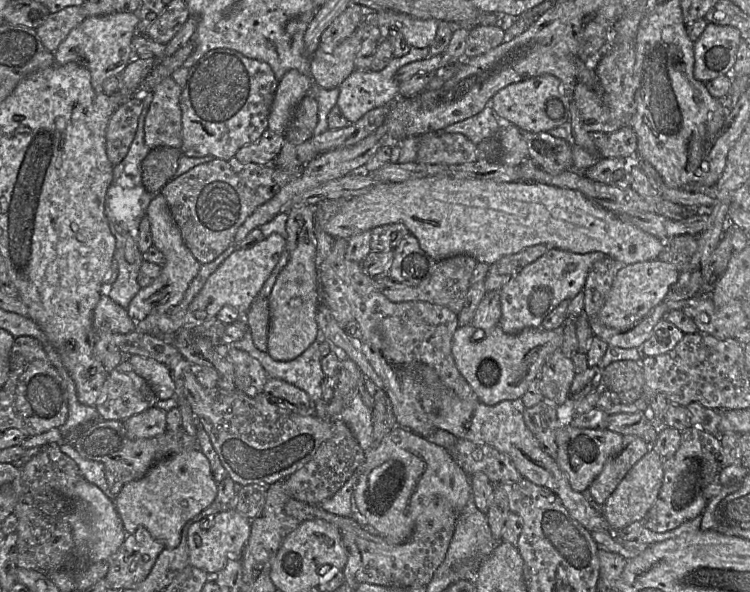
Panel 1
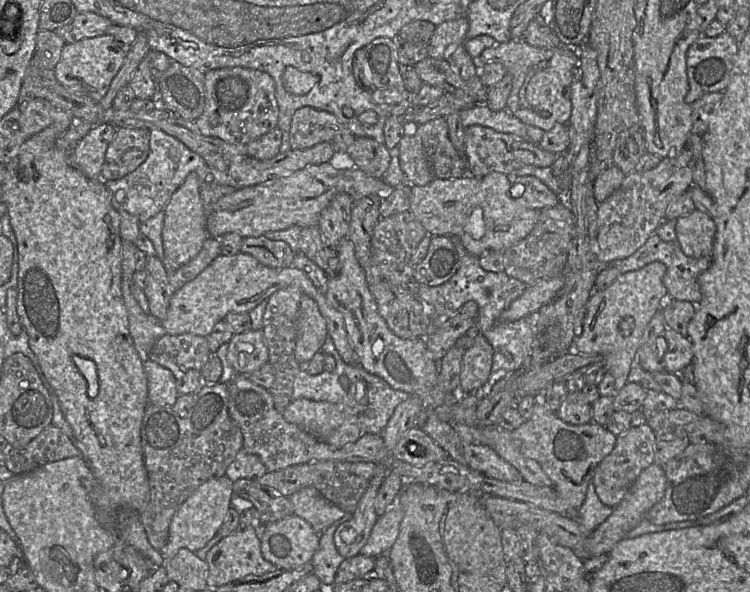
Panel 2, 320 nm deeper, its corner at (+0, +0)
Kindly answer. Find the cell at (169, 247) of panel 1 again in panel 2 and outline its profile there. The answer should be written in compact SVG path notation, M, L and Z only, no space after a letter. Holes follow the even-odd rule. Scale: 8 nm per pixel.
M189 173L164 209L165 217L162 229L164 260L162 262L168 272L168 277L170 271L175 271L193 259L200 252L204 241L209 236L206 230L207 214L203 207L199 188L199 173Z

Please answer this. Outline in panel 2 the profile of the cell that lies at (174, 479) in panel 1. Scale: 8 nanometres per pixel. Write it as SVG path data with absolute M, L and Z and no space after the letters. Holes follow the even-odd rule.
M226 475L211 478L180 505L170 524L168 541L160 551L164 560L173 558L182 548L195 552L206 546L223 524L231 507L232 485Z

